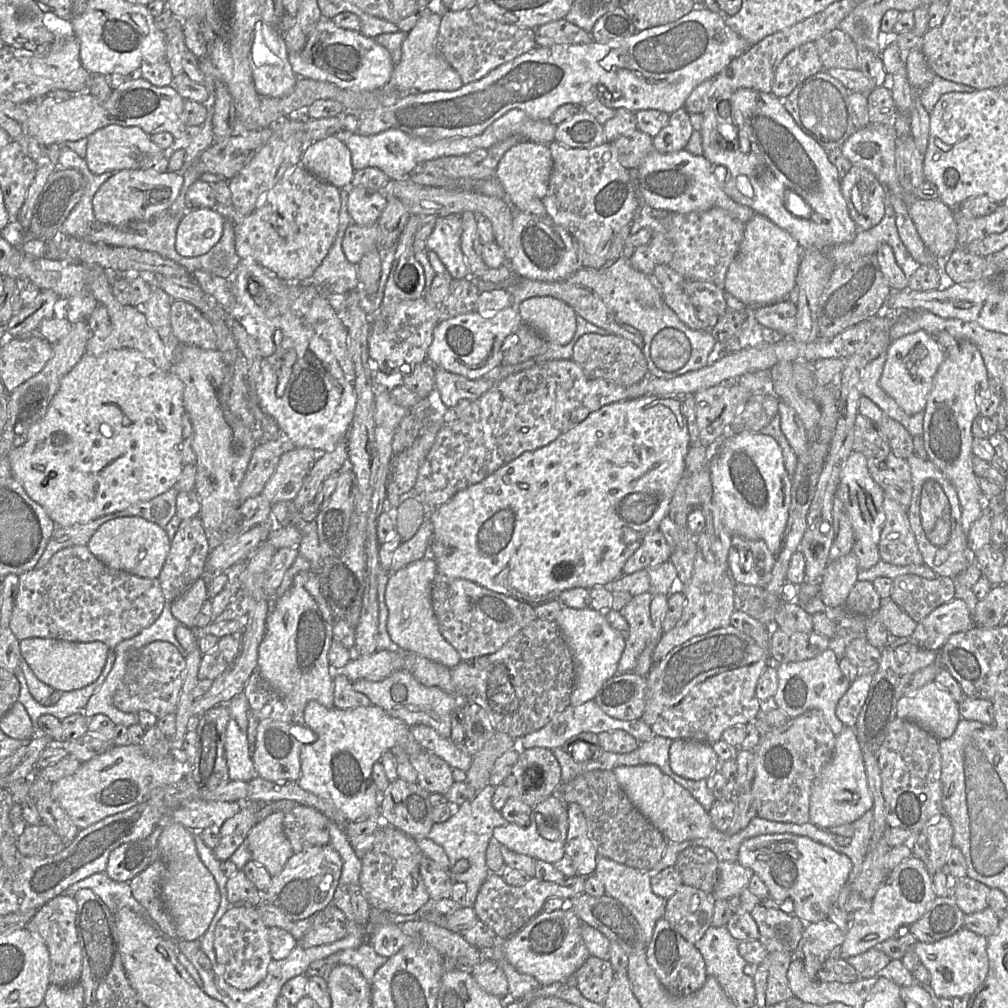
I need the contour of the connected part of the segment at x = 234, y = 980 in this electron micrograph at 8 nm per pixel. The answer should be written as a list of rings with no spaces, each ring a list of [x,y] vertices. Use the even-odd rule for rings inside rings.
[[[231,906],[221,918],[214,933],[214,951],[227,984],[238,990],[249,990],[264,980],[272,960],[268,930],[255,907]]]

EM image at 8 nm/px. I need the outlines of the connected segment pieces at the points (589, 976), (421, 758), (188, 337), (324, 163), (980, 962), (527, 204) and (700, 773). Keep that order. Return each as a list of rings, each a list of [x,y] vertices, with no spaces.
[[[590,955],[574,976],[577,989],[586,999],[603,1004],[614,978],[609,960]]]
[[[427,749],[409,755],[409,761],[417,772],[417,783],[429,793],[445,795],[454,783],[449,764]]]
[[[173,300],[170,320],[180,345],[217,350],[218,338],[211,322],[194,305],[183,300]]]
[[[335,135],[308,142],[302,151],[300,164],[337,188],[349,187],[355,173],[350,149]]]
[[[962,927],[955,934],[934,943],[916,942],[912,949],[930,973],[929,985],[941,998],[970,996],[986,979],[989,970],[988,938]]]
[[[521,140],[503,154],[497,165],[496,177],[515,209],[539,217],[547,217],[543,198],[548,190],[552,168],[553,159],[550,148],[546,144]]]
[[[673,740],[669,749],[672,771],[690,780],[707,779],[721,763],[712,744],[695,740]]]

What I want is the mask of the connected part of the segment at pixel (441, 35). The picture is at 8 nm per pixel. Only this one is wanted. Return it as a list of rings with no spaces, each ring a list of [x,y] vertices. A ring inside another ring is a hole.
[[[477,4],[471,8],[443,15],[437,36],[439,53],[458,72],[463,84],[477,81],[495,68],[534,49],[535,31],[531,28],[506,25],[485,16]]]

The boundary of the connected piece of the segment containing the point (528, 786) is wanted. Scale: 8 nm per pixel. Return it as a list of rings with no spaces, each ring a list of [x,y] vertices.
[[[547,748],[521,749],[511,772],[502,782],[514,797],[534,807],[555,793],[561,784],[561,769]]]

